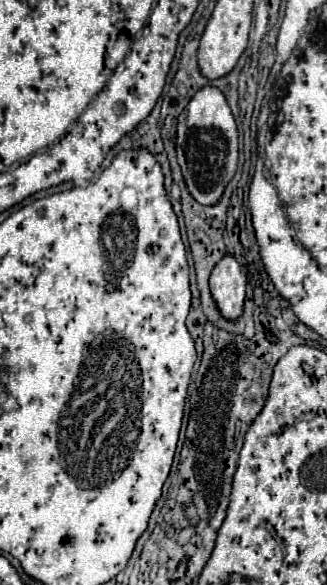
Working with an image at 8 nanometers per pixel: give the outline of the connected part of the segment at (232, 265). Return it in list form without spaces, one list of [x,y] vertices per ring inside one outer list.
[[[224,255],[214,265],[210,275],[210,293],[222,317],[234,321],[242,315],[246,295],[246,271],[232,255]]]

